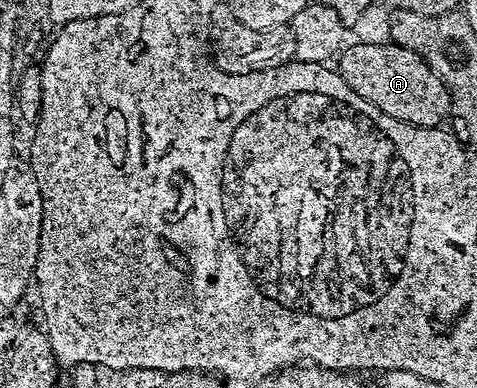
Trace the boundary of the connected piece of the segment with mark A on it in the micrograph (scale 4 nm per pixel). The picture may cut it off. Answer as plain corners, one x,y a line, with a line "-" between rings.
355,42
349,46
338,55
337,69
345,84
349,84
357,96
410,126
435,128
442,123
439,122
442,118
444,121
448,117
451,96
447,92
447,85
423,63
414,50
406,50
394,44

